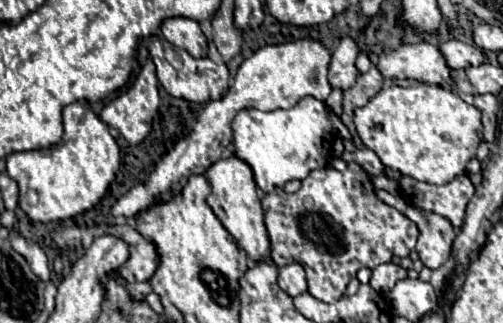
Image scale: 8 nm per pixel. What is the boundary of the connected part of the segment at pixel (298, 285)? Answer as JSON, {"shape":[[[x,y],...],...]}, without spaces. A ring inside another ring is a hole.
{"shape":[[[298,262],[286,264],[280,268],[278,272],[278,284],[282,286],[282,290],[286,290],[292,298],[306,292],[308,284],[306,284],[306,274],[304,274],[304,266]]]}

